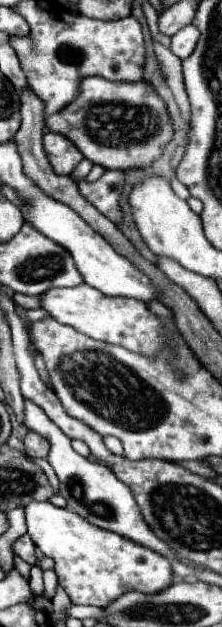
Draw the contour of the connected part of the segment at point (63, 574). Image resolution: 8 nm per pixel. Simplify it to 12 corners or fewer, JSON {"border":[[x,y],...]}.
{"border":[[50,502],[34,544],[72,604],[104,608],[176,582],[166,556]]}

